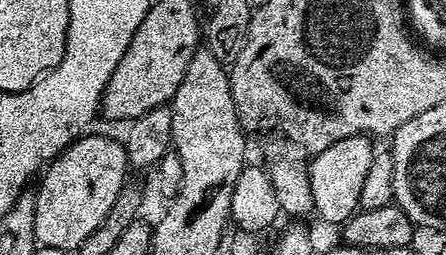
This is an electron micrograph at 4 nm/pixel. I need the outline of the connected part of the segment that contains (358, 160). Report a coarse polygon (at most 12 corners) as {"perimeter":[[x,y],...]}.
{"perimeter":[[365,136],[308,163],[313,214],[344,224],[375,153]]}

